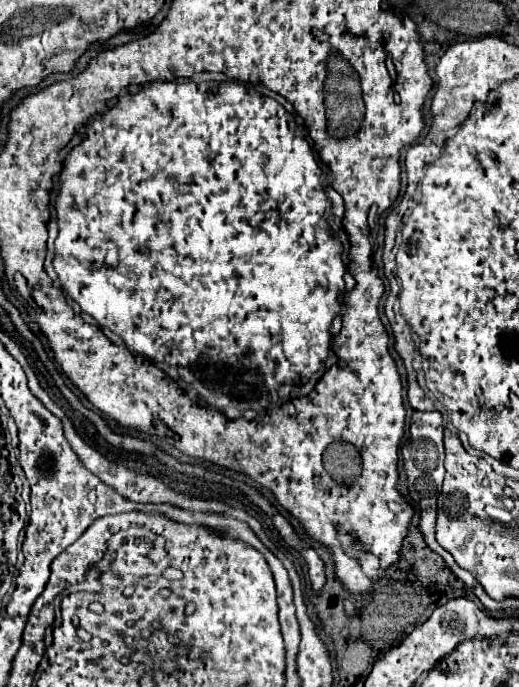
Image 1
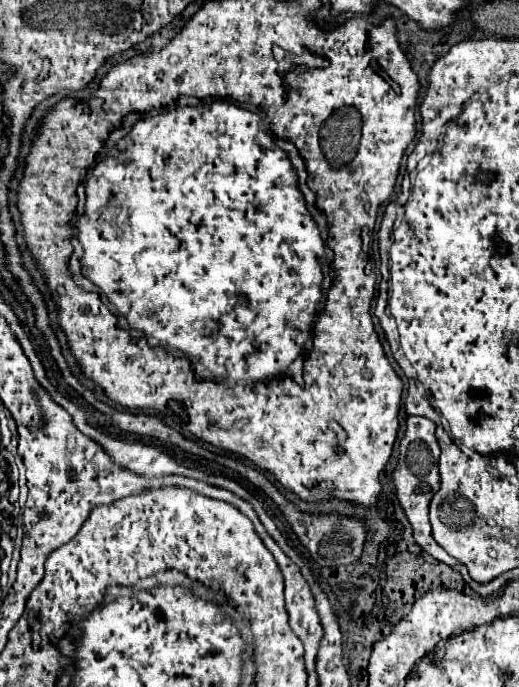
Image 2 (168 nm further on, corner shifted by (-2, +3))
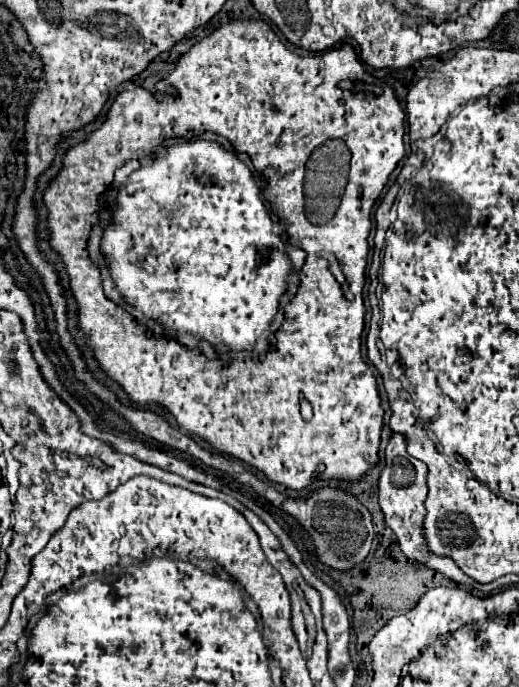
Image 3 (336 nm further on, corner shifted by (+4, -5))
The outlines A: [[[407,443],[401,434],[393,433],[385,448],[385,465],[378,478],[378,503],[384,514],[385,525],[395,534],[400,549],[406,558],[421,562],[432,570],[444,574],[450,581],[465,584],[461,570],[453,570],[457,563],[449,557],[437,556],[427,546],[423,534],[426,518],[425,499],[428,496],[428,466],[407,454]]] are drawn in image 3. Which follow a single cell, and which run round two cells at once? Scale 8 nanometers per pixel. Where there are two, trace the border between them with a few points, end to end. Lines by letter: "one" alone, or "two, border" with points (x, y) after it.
A: one

